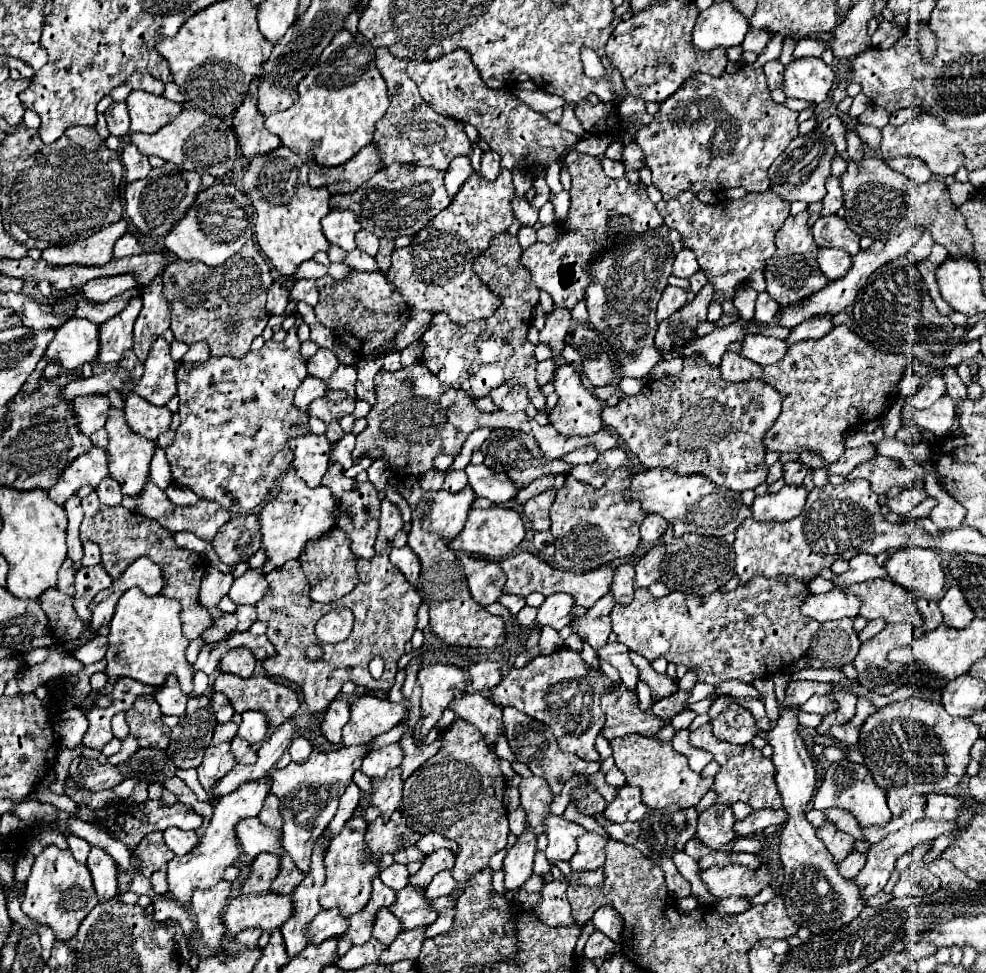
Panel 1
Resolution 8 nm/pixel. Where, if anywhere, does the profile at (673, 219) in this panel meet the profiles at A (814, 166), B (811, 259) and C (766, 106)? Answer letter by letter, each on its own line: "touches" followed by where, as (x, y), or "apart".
A: touches (780, 195)
B: touches (774, 241)
C: touches (680, 195)

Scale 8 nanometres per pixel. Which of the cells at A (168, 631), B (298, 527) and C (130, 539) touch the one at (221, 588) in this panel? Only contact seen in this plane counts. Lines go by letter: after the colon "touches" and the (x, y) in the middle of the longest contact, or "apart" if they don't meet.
A: apart
B: apart
C: touches (199, 590)

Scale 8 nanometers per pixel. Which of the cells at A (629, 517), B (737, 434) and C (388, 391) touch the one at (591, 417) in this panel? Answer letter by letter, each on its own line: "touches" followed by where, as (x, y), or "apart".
A: apart
B: touches (601, 417)
C: touches (572, 435)

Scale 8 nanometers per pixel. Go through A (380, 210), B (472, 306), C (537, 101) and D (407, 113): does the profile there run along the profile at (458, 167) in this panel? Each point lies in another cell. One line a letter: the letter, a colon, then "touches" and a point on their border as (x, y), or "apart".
A: touches (444, 187)
B: touches (462, 186)
C: apart
D: touches (453, 158)

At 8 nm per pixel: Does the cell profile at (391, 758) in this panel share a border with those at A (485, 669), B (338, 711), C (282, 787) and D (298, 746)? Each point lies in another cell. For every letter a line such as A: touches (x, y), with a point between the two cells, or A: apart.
A: apart
B: apart
C: touches (364, 757)
D: apart

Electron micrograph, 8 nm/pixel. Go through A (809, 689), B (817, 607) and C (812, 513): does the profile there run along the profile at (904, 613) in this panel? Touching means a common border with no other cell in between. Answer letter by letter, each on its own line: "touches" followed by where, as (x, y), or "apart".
A: apart
B: touches (857, 597)
C: apart

